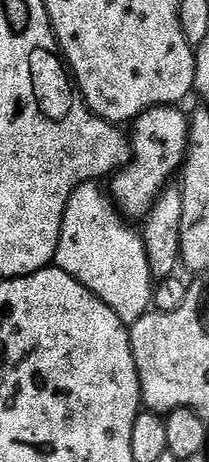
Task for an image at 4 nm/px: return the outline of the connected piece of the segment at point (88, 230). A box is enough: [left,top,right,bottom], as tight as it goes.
[54,183,153,327]

